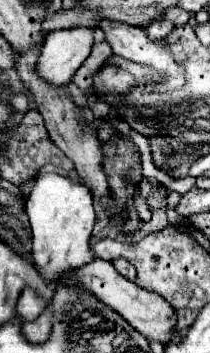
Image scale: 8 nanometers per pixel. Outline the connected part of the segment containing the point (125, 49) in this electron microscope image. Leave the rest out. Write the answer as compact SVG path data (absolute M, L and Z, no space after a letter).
M104 19L98 27L104 31L114 55L140 65L148 65L166 77L162 83L150 83L150 91L172 91L184 87L184 73L172 55L168 55L168 47L164 47L162 41L150 41L142 29L118 21Z

